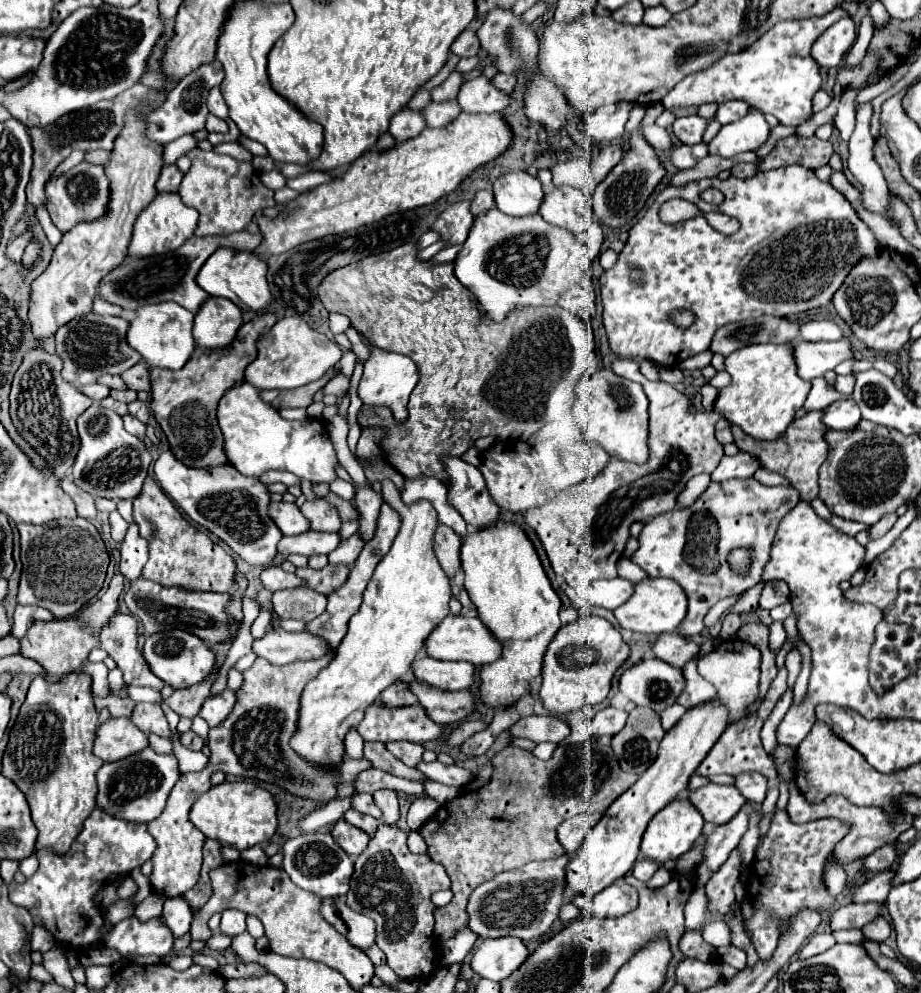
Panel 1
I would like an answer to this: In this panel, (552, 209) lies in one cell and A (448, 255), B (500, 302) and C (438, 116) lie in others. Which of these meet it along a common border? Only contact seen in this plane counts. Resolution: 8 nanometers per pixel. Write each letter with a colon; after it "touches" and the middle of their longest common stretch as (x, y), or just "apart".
A: apart
B: touches (552, 223)
C: apart

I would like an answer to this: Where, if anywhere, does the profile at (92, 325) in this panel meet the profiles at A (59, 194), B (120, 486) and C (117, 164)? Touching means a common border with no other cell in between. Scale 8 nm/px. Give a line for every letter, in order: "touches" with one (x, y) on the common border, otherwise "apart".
A: apart
B: touches (121, 418)
C: touches (70, 320)

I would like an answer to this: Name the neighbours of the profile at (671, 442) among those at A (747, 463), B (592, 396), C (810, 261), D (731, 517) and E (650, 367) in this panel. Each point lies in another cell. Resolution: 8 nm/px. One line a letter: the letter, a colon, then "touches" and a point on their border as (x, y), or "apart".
A: touches (717, 465)
B: touches (647, 421)
C: touches (627, 357)
D: touches (658, 514)
E: touches (644, 375)

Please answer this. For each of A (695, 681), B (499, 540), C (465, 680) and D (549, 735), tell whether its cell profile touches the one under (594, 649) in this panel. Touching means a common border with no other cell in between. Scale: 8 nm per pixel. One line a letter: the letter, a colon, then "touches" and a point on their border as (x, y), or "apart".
A: apart
B: touches (546, 650)
C: apart
D: touches (556, 716)

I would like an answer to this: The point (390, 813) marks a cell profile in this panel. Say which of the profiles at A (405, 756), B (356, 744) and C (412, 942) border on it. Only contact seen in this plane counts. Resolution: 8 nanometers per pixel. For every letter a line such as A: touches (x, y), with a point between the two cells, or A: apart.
A: apart
B: apart
C: touches (388, 824)

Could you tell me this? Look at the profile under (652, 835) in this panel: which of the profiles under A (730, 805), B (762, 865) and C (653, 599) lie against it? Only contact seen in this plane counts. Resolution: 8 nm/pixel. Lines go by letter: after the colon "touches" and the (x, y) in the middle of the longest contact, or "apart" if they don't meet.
A: touches (696, 809)
B: apart
C: apart

